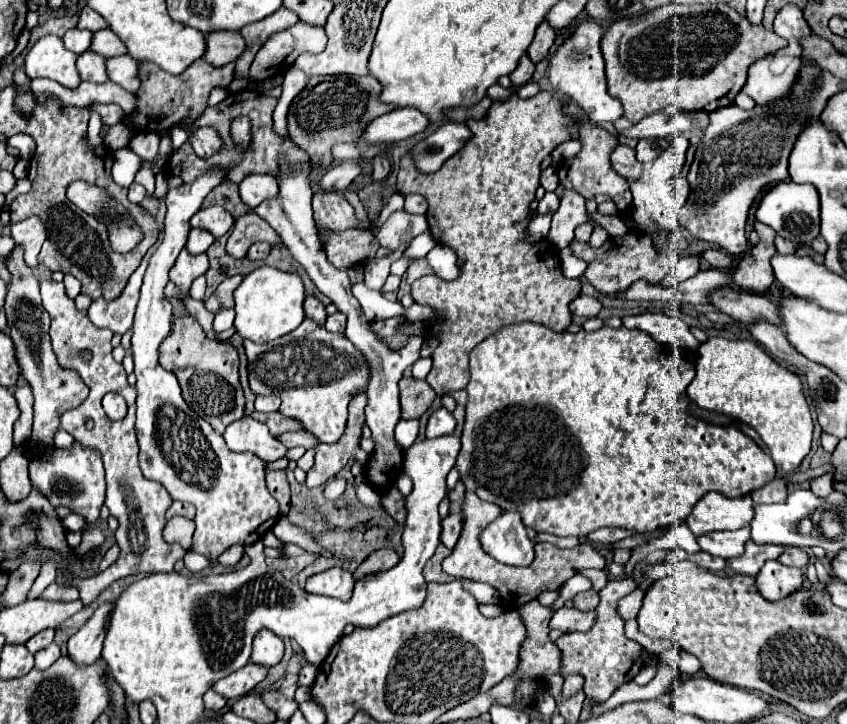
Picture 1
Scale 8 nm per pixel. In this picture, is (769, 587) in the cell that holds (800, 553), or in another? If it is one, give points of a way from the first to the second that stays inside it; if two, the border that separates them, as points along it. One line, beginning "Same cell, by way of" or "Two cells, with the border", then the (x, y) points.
Two cells, with the border (778, 559), (778, 562), (781, 562), (782, 564), (784, 564), (784, 566), (804, 570)

